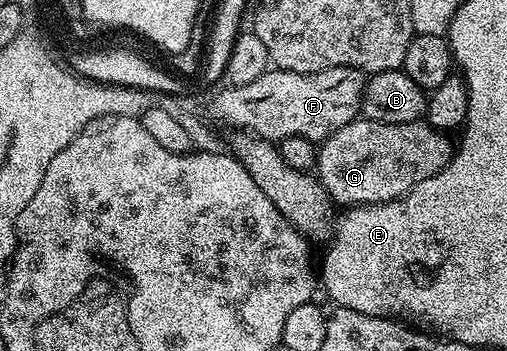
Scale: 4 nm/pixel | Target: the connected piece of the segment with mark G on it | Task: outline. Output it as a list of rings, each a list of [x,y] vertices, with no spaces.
[[[357,119],[346,123],[346,127],[334,131],[334,135],[322,142],[316,155],[315,172],[337,206],[381,205],[410,192],[414,186],[422,183],[422,179],[430,179],[430,175],[446,167],[454,152],[453,138],[451,141],[448,137],[451,136],[447,132],[433,129],[423,120],[414,123],[378,123]]]

